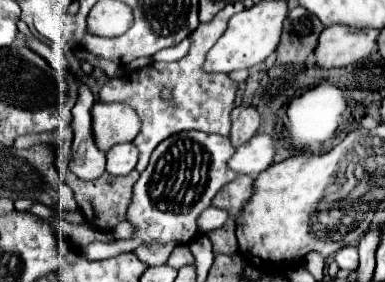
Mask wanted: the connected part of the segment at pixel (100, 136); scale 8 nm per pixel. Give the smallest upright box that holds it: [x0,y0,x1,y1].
[91,103,141,151]

